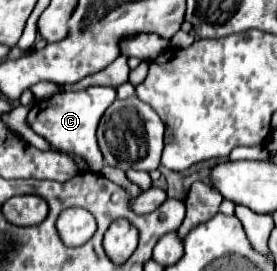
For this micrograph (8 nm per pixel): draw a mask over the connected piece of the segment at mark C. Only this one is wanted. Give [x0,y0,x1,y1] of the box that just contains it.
[28,85,116,173]

